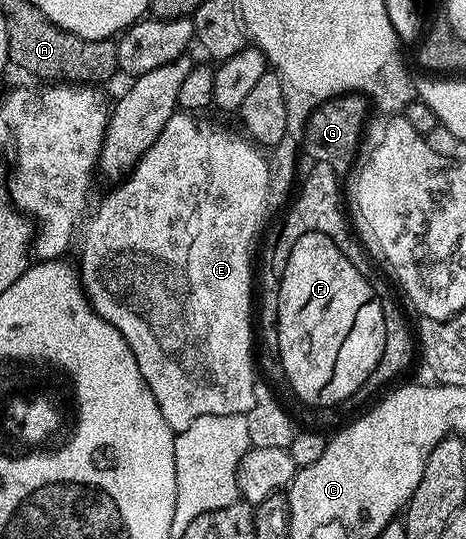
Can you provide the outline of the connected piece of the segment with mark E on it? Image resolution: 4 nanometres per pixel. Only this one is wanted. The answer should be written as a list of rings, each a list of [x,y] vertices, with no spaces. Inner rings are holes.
[[[175,112],[164,124],[164,132],[156,136],[156,144],[144,152],[144,156],[133,170],[117,183],[118,186],[98,206],[98,211],[90,218],[86,226],[86,235],[82,238],[82,259],[76,262],[82,288],[90,307],[108,324],[120,332],[136,358],[140,376],[152,392],[160,408],[160,416],[177,432],[188,428],[192,420],[200,416],[232,416],[246,414],[254,403],[254,358],[250,349],[254,346],[254,334],[250,331],[250,249],[254,246],[254,237],[258,234],[258,225],[262,214],[267,213],[266,197],[270,183],[270,164],[267,155],[255,143],[245,137],[237,138],[218,126],[208,126],[197,122],[197,117],[186,112]]]

